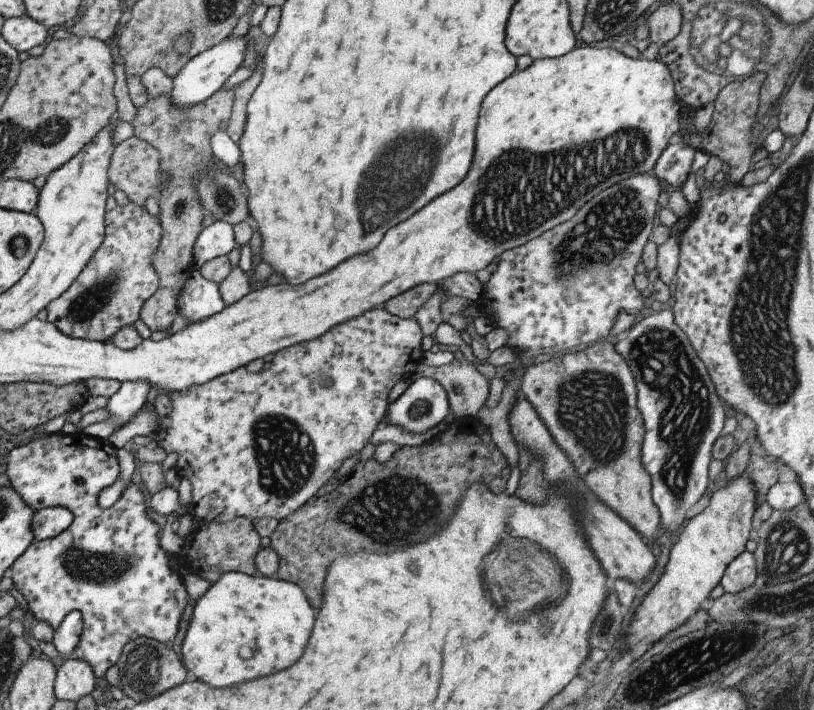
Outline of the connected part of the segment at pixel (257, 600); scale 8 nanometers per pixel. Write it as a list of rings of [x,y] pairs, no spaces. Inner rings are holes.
[[[223,573],[196,600],[181,642],[182,663],[197,680],[213,688],[267,676],[301,658],[311,624],[313,610],[297,585],[259,574]]]

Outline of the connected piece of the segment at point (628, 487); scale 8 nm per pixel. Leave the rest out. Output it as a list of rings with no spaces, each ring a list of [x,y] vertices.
[[[610,339],[597,341],[583,346],[577,352],[567,352],[563,356],[555,356],[539,364],[531,364],[525,368],[521,376],[520,390],[525,394],[525,399],[535,410],[549,434],[553,436],[555,444],[567,454],[583,484],[591,492],[595,492],[597,498],[601,498],[603,504],[607,504],[617,516],[621,516],[629,526],[633,526],[633,530],[644,534],[646,540],[650,540],[649,536],[654,534],[653,541],[655,541],[660,526],[660,516],[657,506],[651,501],[649,474],[643,470],[643,464],[639,462],[641,460],[639,444],[643,436],[643,426],[635,406],[635,380],[623,356],[615,352],[613,345]]]

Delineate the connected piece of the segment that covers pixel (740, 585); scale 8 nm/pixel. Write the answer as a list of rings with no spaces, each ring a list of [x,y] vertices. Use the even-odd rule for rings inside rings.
[[[741,552],[735,556],[721,576],[719,584],[723,593],[735,594],[753,585],[756,577],[755,556],[753,552]]]

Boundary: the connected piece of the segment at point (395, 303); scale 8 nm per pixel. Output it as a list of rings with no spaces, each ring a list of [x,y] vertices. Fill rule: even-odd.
[[[435,283],[417,284],[390,300],[383,302],[381,308],[401,319],[409,319],[414,316],[419,308],[434,294],[437,288]]]

